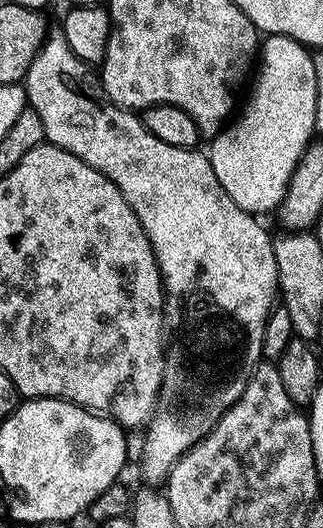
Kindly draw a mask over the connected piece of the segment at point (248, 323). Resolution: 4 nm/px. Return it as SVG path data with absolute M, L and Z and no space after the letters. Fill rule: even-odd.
M50 34L44 39L44 44L38 50L38 54L30 62L22 81L24 93L28 95L27 107L33 108L42 118L42 130L47 143L63 148L74 158L82 158L86 166L94 166L98 174L106 174L118 190L122 190L122 198L126 198L128 205L134 210L138 222L142 222L142 230L146 230L146 238L150 238L150 246L154 250L156 260L160 263L160 276L164 279L164 319L166 321L166 363L164 365L164 385L160 388L160 402L156 409L156 415L148 421L144 436L144 476L149 485L156 486L161 482L167 481L172 473L172 468L182 459L187 452L191 452L200 441L214 430L214 426L242 398L254 370L262 362L264 355L264 331L268 325L268 320L272 317L272 310L278 300L278 270L274 262L274 246L272 245L273 233L268 233L255 215L248 213L238 206L226 190L222 188L218 177L214 174L209 157L196 148L183 148L182 146L170 146L170 142L162 142L162 138L154 138L150 130L146 130L143 119L135 111L127 108L119 108L117 104L109 104L102 95L102 89L98 83L98 76L89 65L83 64L70 50L66 38L62 34ZM224 320L232 320L232 332L228 329L228 324Z

